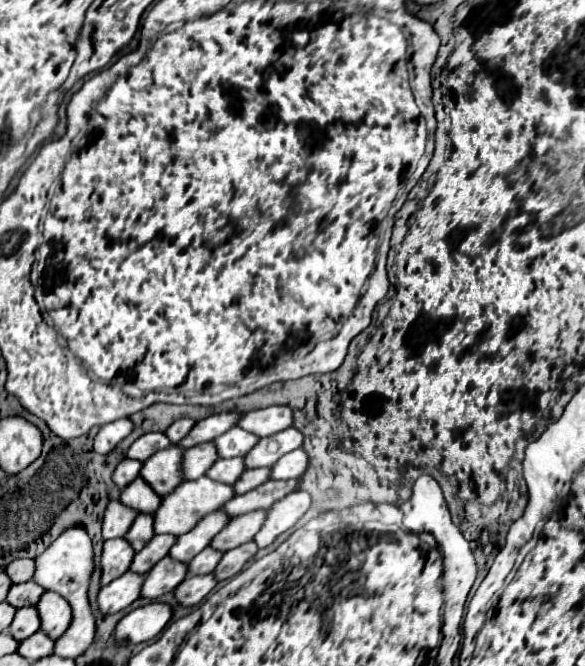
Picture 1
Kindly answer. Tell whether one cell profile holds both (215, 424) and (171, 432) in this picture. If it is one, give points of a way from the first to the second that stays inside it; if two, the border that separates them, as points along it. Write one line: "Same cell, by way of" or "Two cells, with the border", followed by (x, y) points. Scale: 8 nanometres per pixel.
Two cells, with the border (177, 445), (192, 430), (192, 427), (197, 422)

